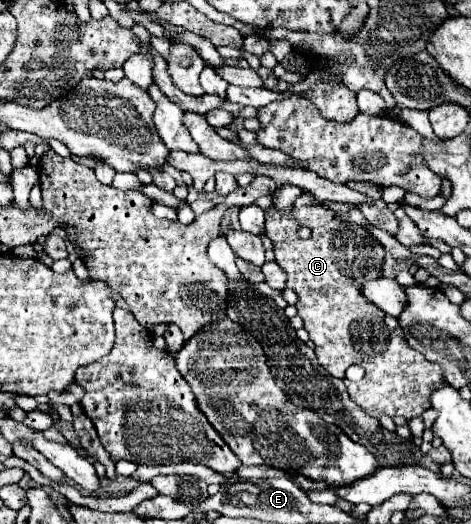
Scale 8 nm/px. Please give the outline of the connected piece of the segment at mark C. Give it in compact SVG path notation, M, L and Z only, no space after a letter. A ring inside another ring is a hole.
M300 195L292 205L290 215L284 215L276 209L266 213L266 235L274 245L276 263L288 275L286 285L298 295L296 309L304 319L304 329L316 345L318 363L330 375L342 379L348 387L350 397L354 397L354 401L372 417L378 419L382 413L390 417L402 415L406 419L422 415L430 407L430 389L434 389L438 381L444 381L444 373L436 363L430 363L420 351L408 345L396 317L384 313L362 295L362 281L382 277L384 263L384 249L382 245L378 245L378 241L374 241L370 231L362 229L362 225L350 225L350 221L342 221L340 213L326 209L310 195ZM302 227L310 229L310 237L304 239L298 235ZM350 365L360 365L366 371L360 381L346 379L346 369Z

